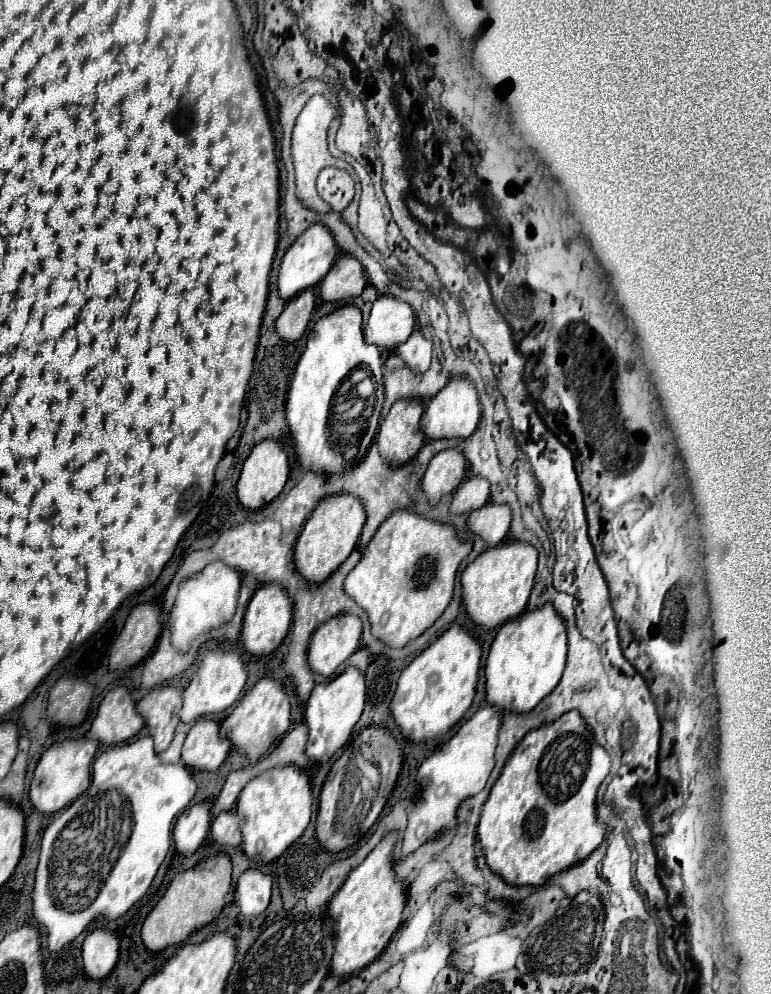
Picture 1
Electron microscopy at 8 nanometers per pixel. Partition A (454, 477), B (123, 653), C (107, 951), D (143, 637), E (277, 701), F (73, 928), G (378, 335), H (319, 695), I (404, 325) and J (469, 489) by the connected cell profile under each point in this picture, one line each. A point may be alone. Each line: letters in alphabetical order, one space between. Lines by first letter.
A
B D
C
E
F
G I
H
J

